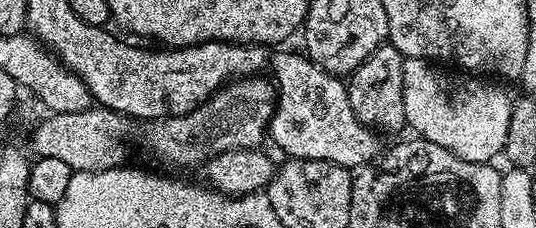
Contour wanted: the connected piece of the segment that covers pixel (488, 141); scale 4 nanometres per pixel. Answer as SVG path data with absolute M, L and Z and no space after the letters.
M405 58L404 67L402 68L402 92L404 93L404 107L406 108L406 122L409 127L413 126L415 133L421 138L425 138L427 142L438 144L442 148L446 148L450 152L454 152L460 158L465 158L471 162L487 162L493 161L495 154L499 155L506 144L506 128L510 128L510 112L512 111L513 95L508 95L500 86L491 86L491 81L485 80L480 76L469 76L464 72L455 72L451 74L451 69L445 68L440 64L433 64L427 58Z

